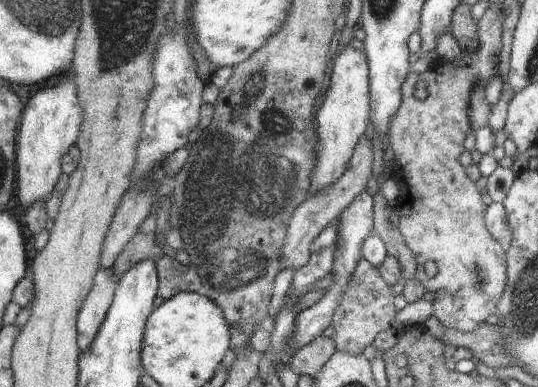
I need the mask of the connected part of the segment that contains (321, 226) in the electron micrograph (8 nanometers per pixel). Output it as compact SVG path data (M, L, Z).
M364 136L357 149L355 149L355 153L345 175L343 175L334 186L325 187L323 191L315 191L301 207L296 209L288 229L287 239L285 240L286 246L283 247L281 270L298 270L307 263L311 255L313 241L315 241L327 227L330 227L333 223L338 223L343 211L345 211L359 195L365 193L367 182L372 179L371 175L373 175L373 143Z

